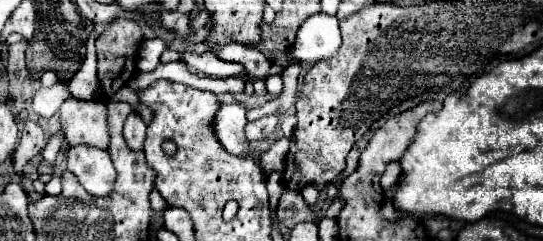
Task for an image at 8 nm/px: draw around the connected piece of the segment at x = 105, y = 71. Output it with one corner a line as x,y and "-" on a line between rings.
126,18
112,20
96,38
98,78
106,96
116,94
116,90
120,90
134,76
136,50
142,38
140,26

